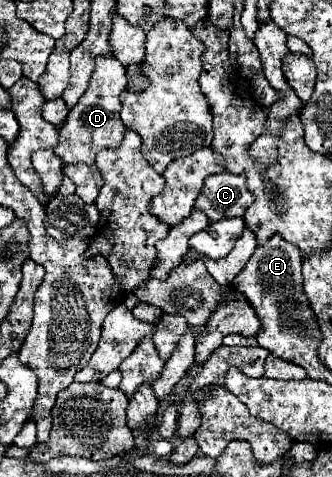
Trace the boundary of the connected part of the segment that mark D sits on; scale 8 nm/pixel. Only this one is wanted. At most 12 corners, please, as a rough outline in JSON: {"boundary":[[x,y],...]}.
{"boundary":[[97,56],[87,92],[69,112],[55,154],[95,164],[125,134],[123,64]]}

